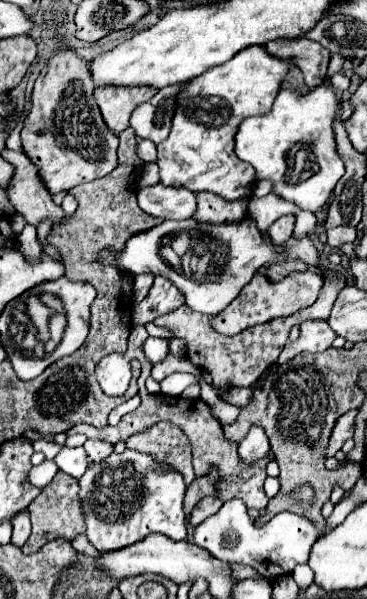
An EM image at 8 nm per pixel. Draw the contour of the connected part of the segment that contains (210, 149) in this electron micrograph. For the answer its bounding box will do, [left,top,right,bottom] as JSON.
[157,46,295,200]

